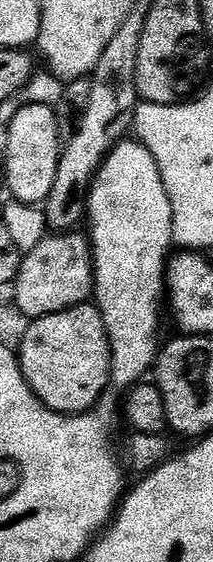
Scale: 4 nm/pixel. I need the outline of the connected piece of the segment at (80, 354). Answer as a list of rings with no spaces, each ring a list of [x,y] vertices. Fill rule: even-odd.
[[[84,304],[36,318],[28,326],[17,353],[29,388],[57,414],[88,413],[108,393],[111,381],[111,345],[101,312]]]

